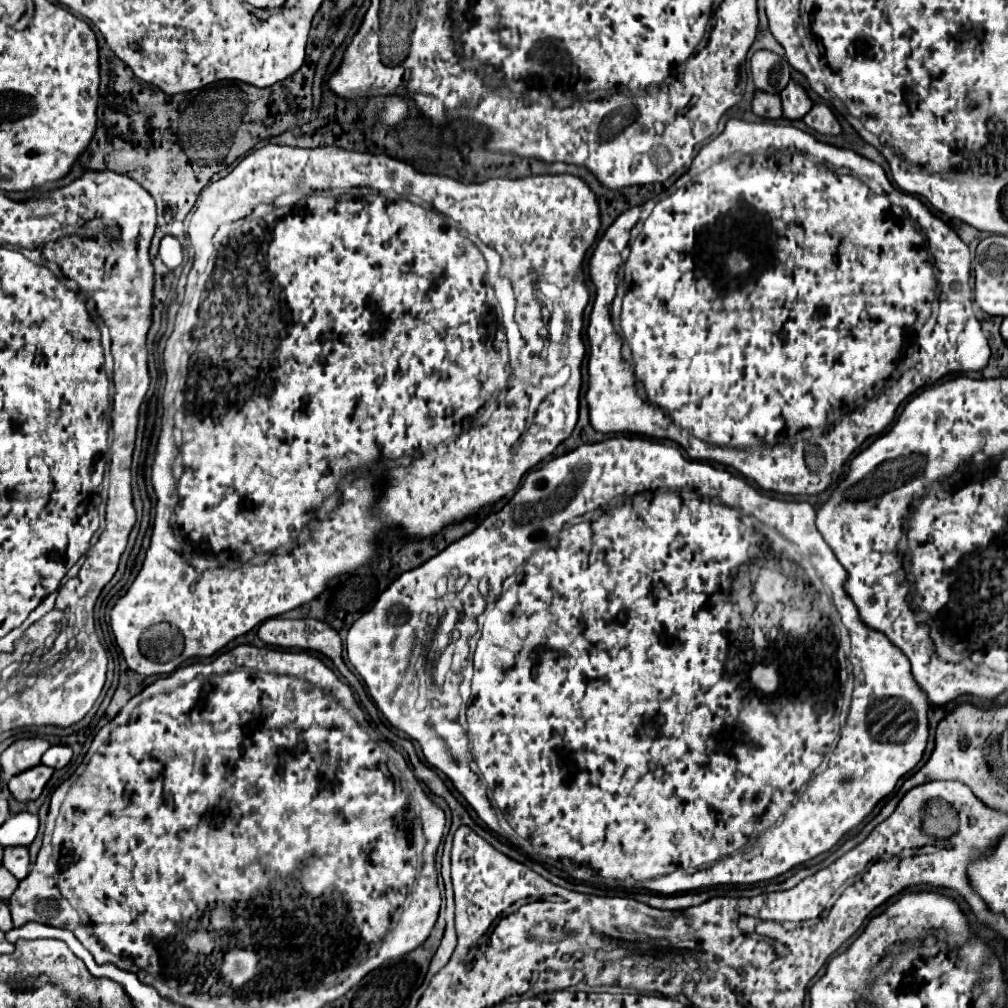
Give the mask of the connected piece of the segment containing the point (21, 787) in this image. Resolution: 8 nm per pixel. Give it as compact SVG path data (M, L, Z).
M40 763L36 767L32 767L32 771L24 771L24 775L14 775L8 781L8 789L18 801L24 801L24 803L34 801L40 797L42 789L52 773L54 773L52 767L44 767Z

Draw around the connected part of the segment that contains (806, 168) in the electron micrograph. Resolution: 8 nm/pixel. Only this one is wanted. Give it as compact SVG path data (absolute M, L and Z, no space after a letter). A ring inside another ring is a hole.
M728 119L728 123L726 123L726 127L724 127L724 131L714 139L714 141L710 141L708 145L706 145L706 149L694 159L694 163L692 163L692 167L690 167L690 171L686 171L680 179L688 179L688 181L684 181L672 195L664 195L662 193L662 201L658 201L656 205L650 205L650 201L646 201L644 205L638 205L638 207L632 207L632 209L628 209L628 211L624 211L624 213L620 213L616 219L614 219L614 223L604 231L604 235L600 235L598 237L598 241L596 241L596 245L594 245L594 253L592 253L592 257L590 257L590 261L588 261L588 269L590 269L590 281L592 281L592 285L594 285L594 305L592 305L592 313L590 313L590 321L588 321L588 327L586 327L586 337L588 337L588 345L590 345L590 357L588 357L588 389L586 389L586 403L588 403L588 413L590 413L590 425L592 425L592 429L594 431L598 431L598 433L634 433L634 435L642 435L642 437L650 437L650 439L668 439L668 441L674 441L674 443L678 443L688 455L692 453L692 449L694 449L694 457L696 459L714 459L714 461L720 461L720 463L724 463L726 467L732 467L732 469L736 469L740 475L744 475L748 481L754 481L760 489L764 489L764 491L774 491L774 493L780 493L780 495L822 495L830 485L832 485L832 481L844 471L844 465L846 465L846 461L848 461L848 457L868 439L868 437L872 437L872 435L878 435L878 433L882 433L890 423L892 423L892 419L894 419L894 415L896 415L896 409L898 409L898 405L904 401L904 399L908 399L910 397L910 391L918 391L918 389L924 389L926 385L928 387L932 387L936 381L940 381L942 377L946 377L946 375L950 375L950 373L966 373L966 371L980 371L980 369L984 369L986 365L988 365L988 359L990 359L990 347L988 347L988 339L984 337L984 333L982 333L981 323L978 323L978 319L974 315L974 311L972 311L972 291L970 291L970 285L968 285L968 279L970 279L970 251L968 251L968 247L966 247L966 243L956 235L956 231L952 229L952 227L948 227L940 217L936 217L936 215L932 215L930 213L930 209L920 201L920 199L916 199L916 197L910 197L910 195L902 195L904 199L906 199L906 203L900 203L900 205L896 205L896 207L892 207L892 203L890 203L890 199L888 199L888 195L886 193L890 193L890 191L894 191L894 187L892 183L889 181L886 172L879 164L869 160L864 159L862 155L858 155L858 153L854 153L852 149L844 149L844 147L836 147L836 145L830 145L830 143L820 143L814 135L810 135L810 133L806 133L806 131L802 131L802 129L798 129L798 127L794 127L794 125L778 125L778 123L772 123L772 121L758 121L758 123L750 123L750 121L744 121L744 119ZM732 153L742 153L742 155L750 155L752 157L752 161L750 163L746 163L746 157L742 157L742 159L732 159ZM638 221L644 221L644 227L642 227L642 231L640 231L640 235L632 241L632 245L630 245L630 255L628 255L628 259L626 259L626 263L624 263L624 279L626 279L626 283L628 283L628 291L626 291L626 299L622 299L624 303L622 303L622 313L620 313L620 329L622 329L622 339L624 339L624 343L632 349L632 363L634 363L634 371L630 369L630 365L628 363L624 363L622 361L622 355L620 355L620 345L622 345L622 341L620 341L620 337L618 337L618 333L614 331L614 327L612 327L612 323L610 323L610 303L612 303L612 299L614 299L614 295L616 295L616 285L618 285L618 265L620 265L620 261L622 261L622 257L620 257L620 253L622 253L622 249L628 245L628 237L630 237L630 229L638 223ZM688 227L700 227L700 231L696 231L696 229L692 229L692 243L688 241ZM930 253L932 253L932 257L934 257L934 263L936 263L936 267L940 269L940 275L938 275L938 279L936 279L936 273L934 273L934 263L932 263L932 257L930 257ZM936 285L942 285L942 295L940 295L940 307L938 307L938 317L936 317L936 323L934 323L934 327L932 327L932 331L928 333L928 335L924 335L922 337L922 329L924 329L924 325L928 323L928 321L924 321L924 307L932 307L932 303L934 303L934 299L936 299ZM636 379L638 379L638 383L642 383L644 385L644 391L646 391L646 401L644 399L640 399L634 391L636 391ZM694 439L700 439L702 443L700 443L700 447L698 445L692 445L692 441ZM714 449L720 449L720 451L726 451L726 455L724 457L714 457L712 455L712 451Z

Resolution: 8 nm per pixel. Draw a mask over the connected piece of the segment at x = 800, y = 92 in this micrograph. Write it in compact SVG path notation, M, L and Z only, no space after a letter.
M790 79L788 87L784 87L780 97L782 97L782 109L786 119L802 119L802 115L808 113L808 109L812 107L806 89L798 85L794 79Z

